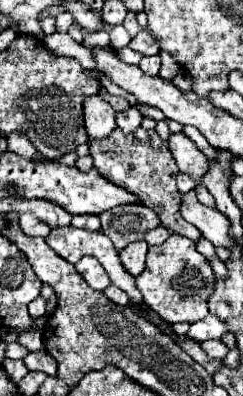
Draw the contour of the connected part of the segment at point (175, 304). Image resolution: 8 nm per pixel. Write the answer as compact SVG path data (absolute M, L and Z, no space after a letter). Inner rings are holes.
M171 234L163 244L151 246L147 254L147 266L141 276L135 278L137 288L141 290L145 304L161 314L165 322L197 322L209 314L205 310L205 298L209 296L209 286L213 286L213 270L207 264L205 256L197 252L195 242L181 234Z

